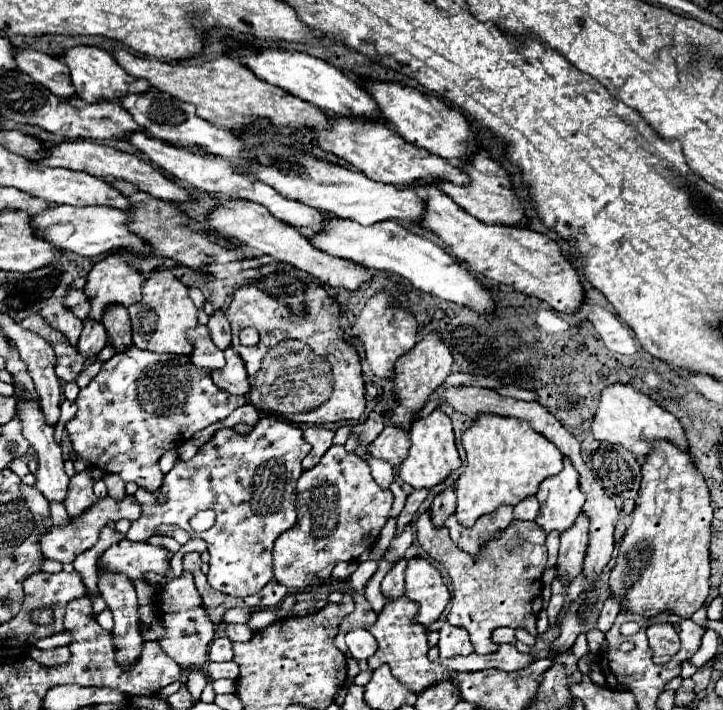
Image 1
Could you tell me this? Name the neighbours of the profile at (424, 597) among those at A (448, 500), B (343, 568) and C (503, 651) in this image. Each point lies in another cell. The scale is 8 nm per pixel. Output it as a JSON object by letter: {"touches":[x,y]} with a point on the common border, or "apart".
{"A":"apart","B":"apart","C":{"touches":[417,611]}}

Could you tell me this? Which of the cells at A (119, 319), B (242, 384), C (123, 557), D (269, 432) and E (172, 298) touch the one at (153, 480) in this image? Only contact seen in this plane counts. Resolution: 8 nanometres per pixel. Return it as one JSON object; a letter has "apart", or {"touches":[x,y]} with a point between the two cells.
{"A":{"touches":[125,348]},"B":{"touches":[217,385]},"C":"apart","D":{"touches":[146,489]},"E":{"touches":[146,349]}}

